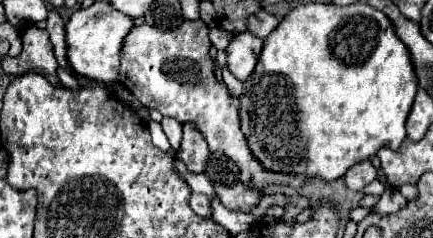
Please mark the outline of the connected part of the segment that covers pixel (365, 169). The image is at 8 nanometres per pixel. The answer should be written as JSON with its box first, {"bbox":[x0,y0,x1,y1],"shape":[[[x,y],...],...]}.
{"bbox":[345,161,377,191],"shape":[[[361,161],[345,173],[345,183],[351,191],[363,191],[363,187],[369,185],[375,177],[377,177],[377,171],[371,165],[371,161]]]}

